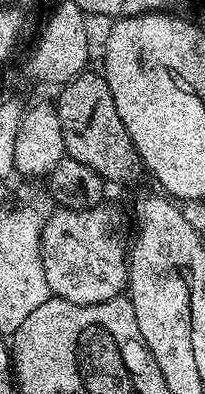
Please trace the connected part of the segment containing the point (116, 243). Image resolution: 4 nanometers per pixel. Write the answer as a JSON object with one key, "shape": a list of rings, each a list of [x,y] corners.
{"shape":[[[100,203],[91,209],[56,208],[52,217],[43,222],[41,235],[41,255],[45,267],[45,279],[49,283],[52,294],[62,301],[78,305],[96,305],[120,296],[127,287],[128,246],[123,245],[123,233],[119,228],[123,225],[123,217],[108,203]]]}

